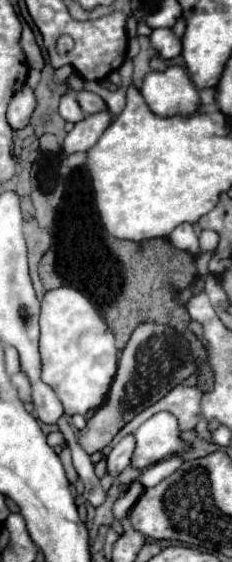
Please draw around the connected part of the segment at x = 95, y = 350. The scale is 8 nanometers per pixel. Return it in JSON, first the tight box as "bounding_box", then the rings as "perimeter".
{"bounding_box":[40,287,117,415],"perimeter":[[[59,287],[40,300],[41,379],[46,381],[65,407],[65,415],[87,415],[105,403],[117,371],[115,337],[101,319],[93,301],[73,287]]]}

